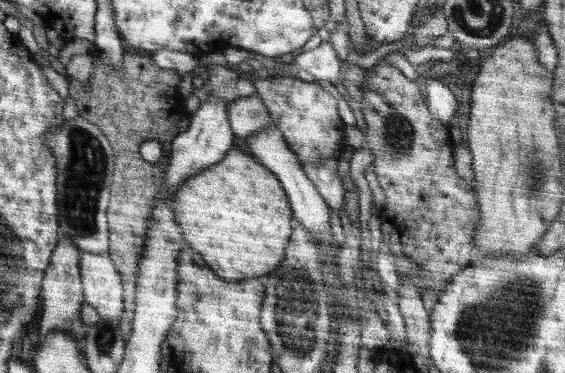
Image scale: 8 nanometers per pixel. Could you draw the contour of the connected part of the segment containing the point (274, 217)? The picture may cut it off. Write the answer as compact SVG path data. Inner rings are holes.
M240 150L227 153L223 164L215 164L215 168L207 168L207 172L187 180L187 184L179 188L175 200L179 200L179 224L183 224L183 232L187 232L187 244L197 252L203 252L203 260L207 260L207 264L225 280L241 282L243 278L271 274L283 260L285 244L291 236L291 208L275 174L257 164L251 156Z

